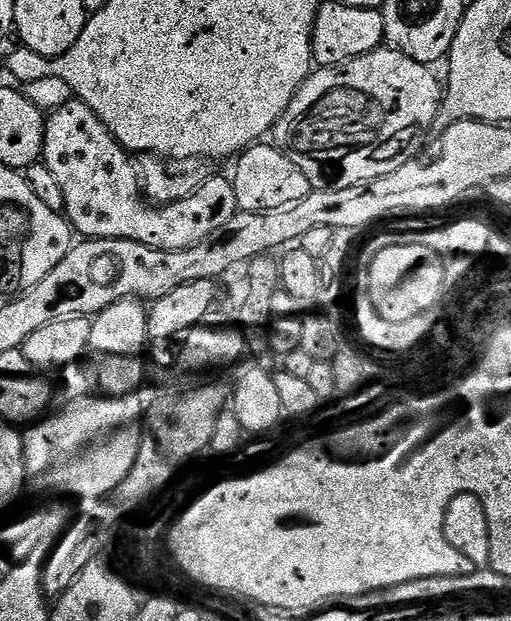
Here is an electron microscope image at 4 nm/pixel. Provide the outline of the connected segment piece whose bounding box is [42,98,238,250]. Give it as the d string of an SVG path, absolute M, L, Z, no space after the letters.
M73 98L45 119L42 163L53 171L58 178L58 186L62 186L62 194L66 194L63 215L84 238L133 240L158 250L186 250L190 246L198 246L202 238L210 238L214 230L222 230L222 226L226 226L226 222L230 222L230 218L234 218L238 211L232 181L223 174L212 176L198 192L184 200L159 206L149 202L142 191L137 165L128 149L117 142L98 114L94 114L94 110L90 110L90 106L86 106L79 98Z

